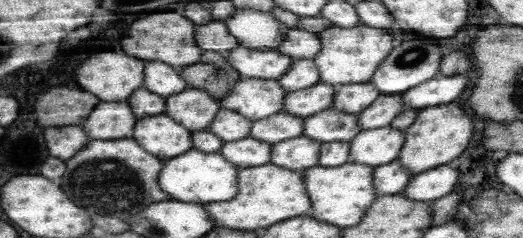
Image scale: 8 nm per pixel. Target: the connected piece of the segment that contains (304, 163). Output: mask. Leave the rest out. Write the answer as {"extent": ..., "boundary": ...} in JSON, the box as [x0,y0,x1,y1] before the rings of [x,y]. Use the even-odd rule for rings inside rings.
{"extent":[271,135,320,170],"boundary":[[[308,135],[288,139],[271,147],[271,163],[285,169],[306,170],[319,163],[320,141]]]}

